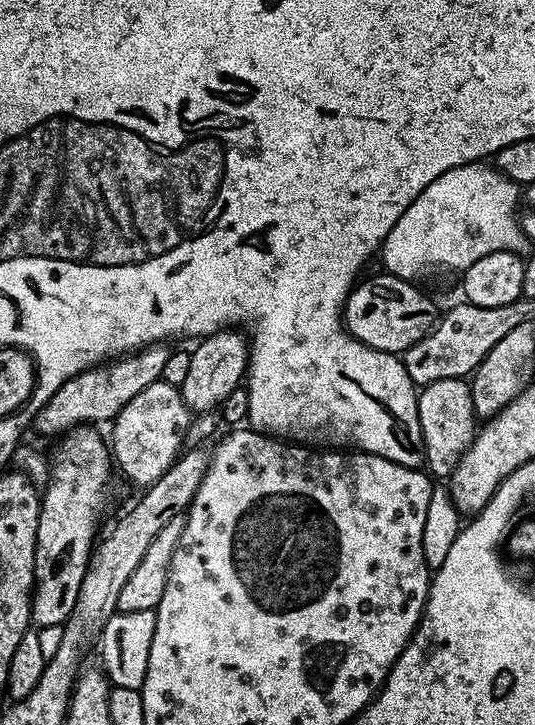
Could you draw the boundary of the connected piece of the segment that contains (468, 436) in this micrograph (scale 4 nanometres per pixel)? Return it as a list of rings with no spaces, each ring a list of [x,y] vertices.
[[[442,378],[442,382],[430,382],[423,385],[419,389],[416,401],[418,402],[418,422],[422,426],[422,442],[424,443],[427,471],[433,477],[451,477],[452,471],[458,466],[462,454],[466,454],[466,450],[472,445],[472,440],[478,431],[478,417],[472,401],[472,385],[464,378]]]

